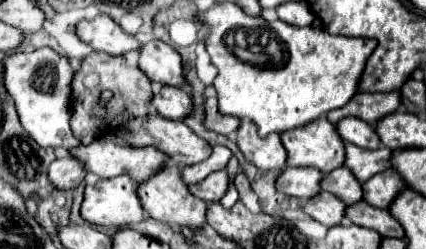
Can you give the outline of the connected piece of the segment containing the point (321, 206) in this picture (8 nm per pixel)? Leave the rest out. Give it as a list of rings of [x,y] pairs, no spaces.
[[[319,192],[317,196],[309,198],[301,208],[305,214],[315,218],[317,222],[331,228],[331,226],[337,226],[343,222],[347,206],[337,196],[333,196],[329,192]]]

